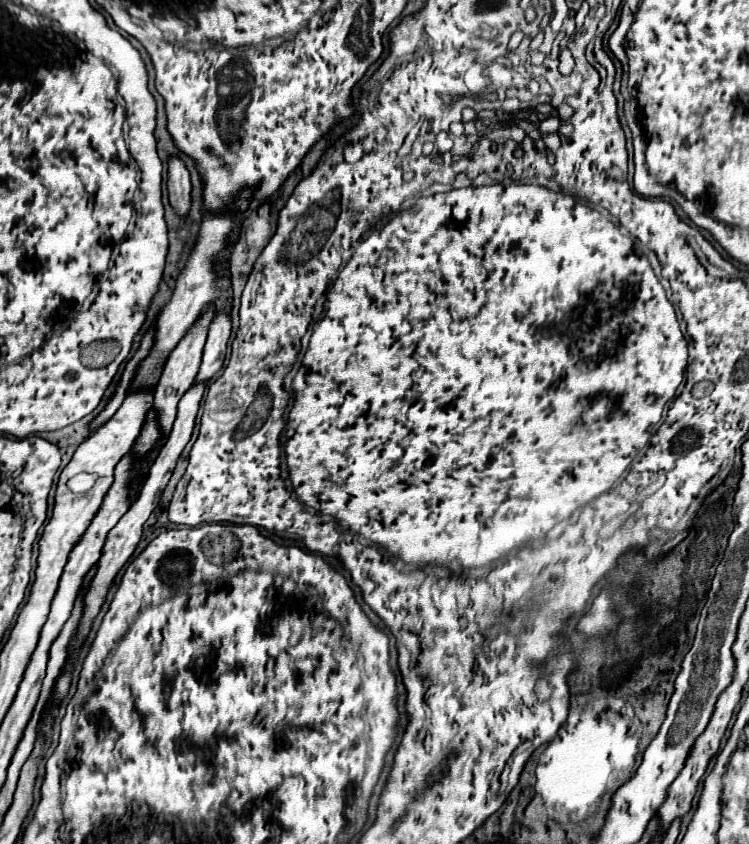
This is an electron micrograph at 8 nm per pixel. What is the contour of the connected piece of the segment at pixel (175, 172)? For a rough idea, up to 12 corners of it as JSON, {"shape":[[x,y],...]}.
{"shape":[[168,157],[170,205],[180,215],[190,207],[190,173]]}

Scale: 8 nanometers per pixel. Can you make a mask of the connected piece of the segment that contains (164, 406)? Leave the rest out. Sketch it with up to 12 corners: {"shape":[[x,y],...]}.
{"shape":[[206,305],[172,349],[156,385],[154,409],[168,429],[196,381],[214,305]]}

